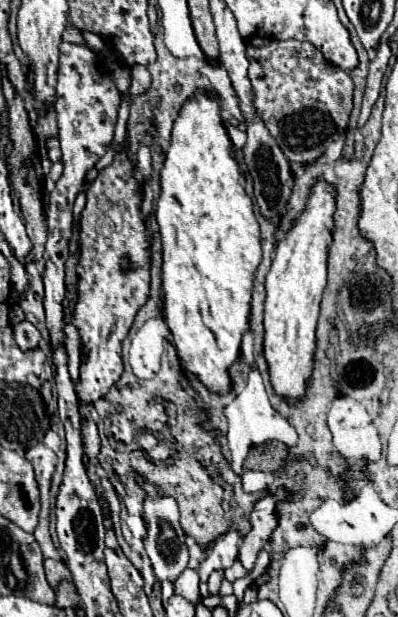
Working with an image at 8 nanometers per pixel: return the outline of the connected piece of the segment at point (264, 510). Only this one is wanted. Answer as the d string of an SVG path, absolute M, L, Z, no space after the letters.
M281 485L275 493L267 493L263 497L259 497L259 501L253 505L253 511L249 515L251 531L243 539L243 545L239 547L239 553L237 553L247 571L253 571L261 549L265 547L265 543L269 541L269 535L273 533L273 529L279 523L281 513L279 513L277 505L281 501L291 501L293 495L295 495L293 491L289 491L285 485Z

